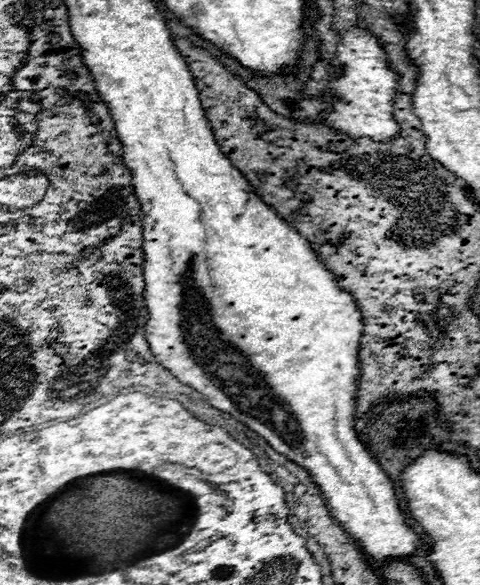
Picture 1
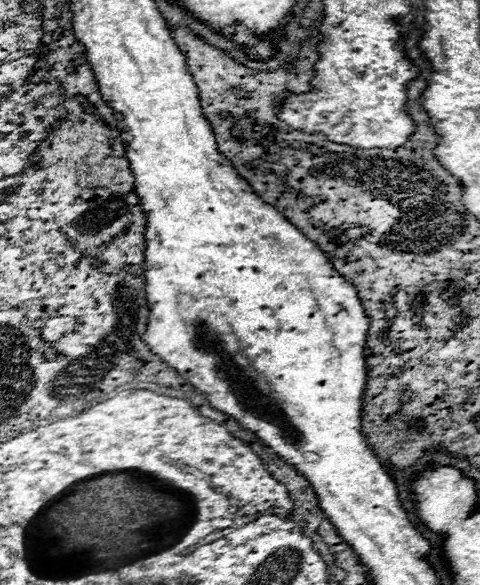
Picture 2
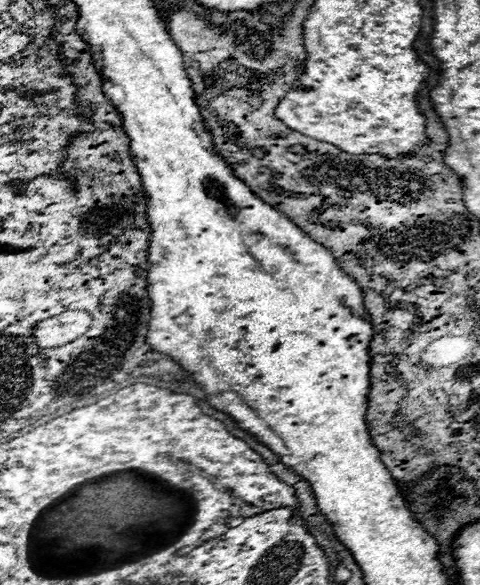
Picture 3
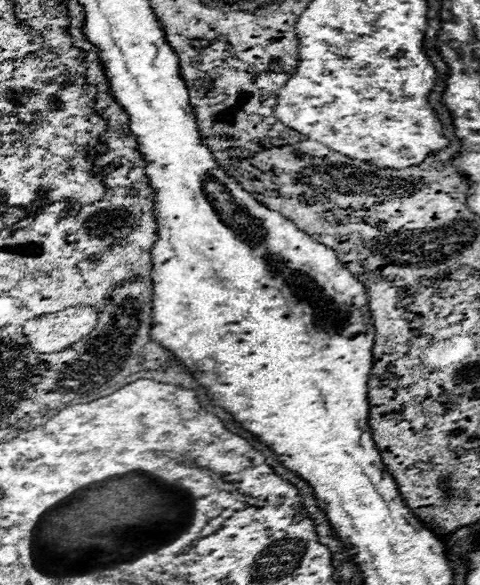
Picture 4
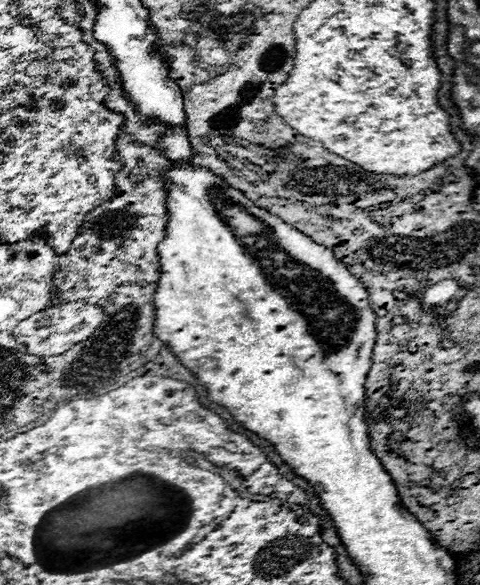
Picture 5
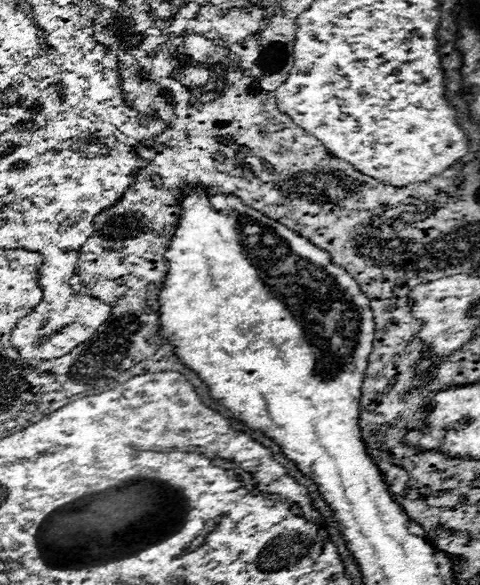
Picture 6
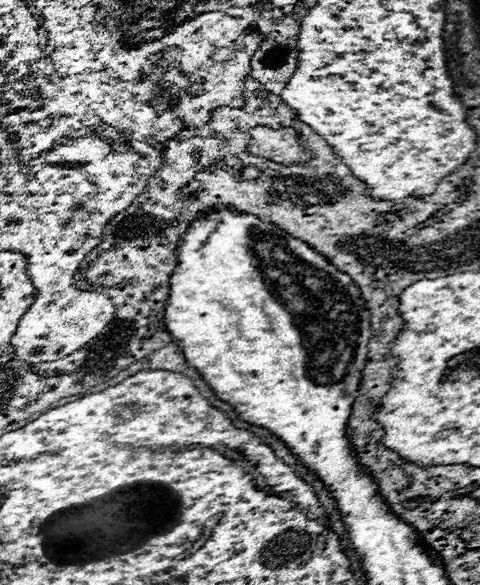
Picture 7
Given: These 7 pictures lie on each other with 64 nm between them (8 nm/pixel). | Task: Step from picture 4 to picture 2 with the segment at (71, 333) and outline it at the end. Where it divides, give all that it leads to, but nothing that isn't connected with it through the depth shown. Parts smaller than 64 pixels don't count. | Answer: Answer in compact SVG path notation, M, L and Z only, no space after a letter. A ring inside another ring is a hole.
M60 316L60 318L50 318L48 322L46 322L46 326L42 328L42 338L46 340L46 342L54 342L56 338L60 338L62 334L66 334L66 332L70 332L72 328L74 328L74 318L70 318L70 316Z

